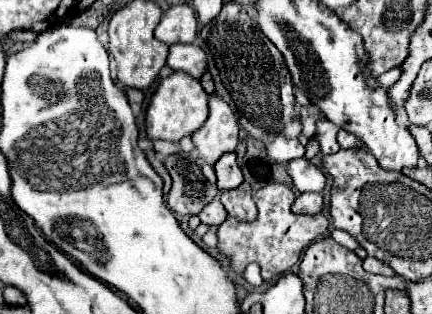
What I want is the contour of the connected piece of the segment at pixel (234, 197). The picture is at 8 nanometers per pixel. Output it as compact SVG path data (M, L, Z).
M243 182L243 186L235 190L221 192L221 204L225 206L227 214L239 222L251 222L257 218L257 206L247 182Z

